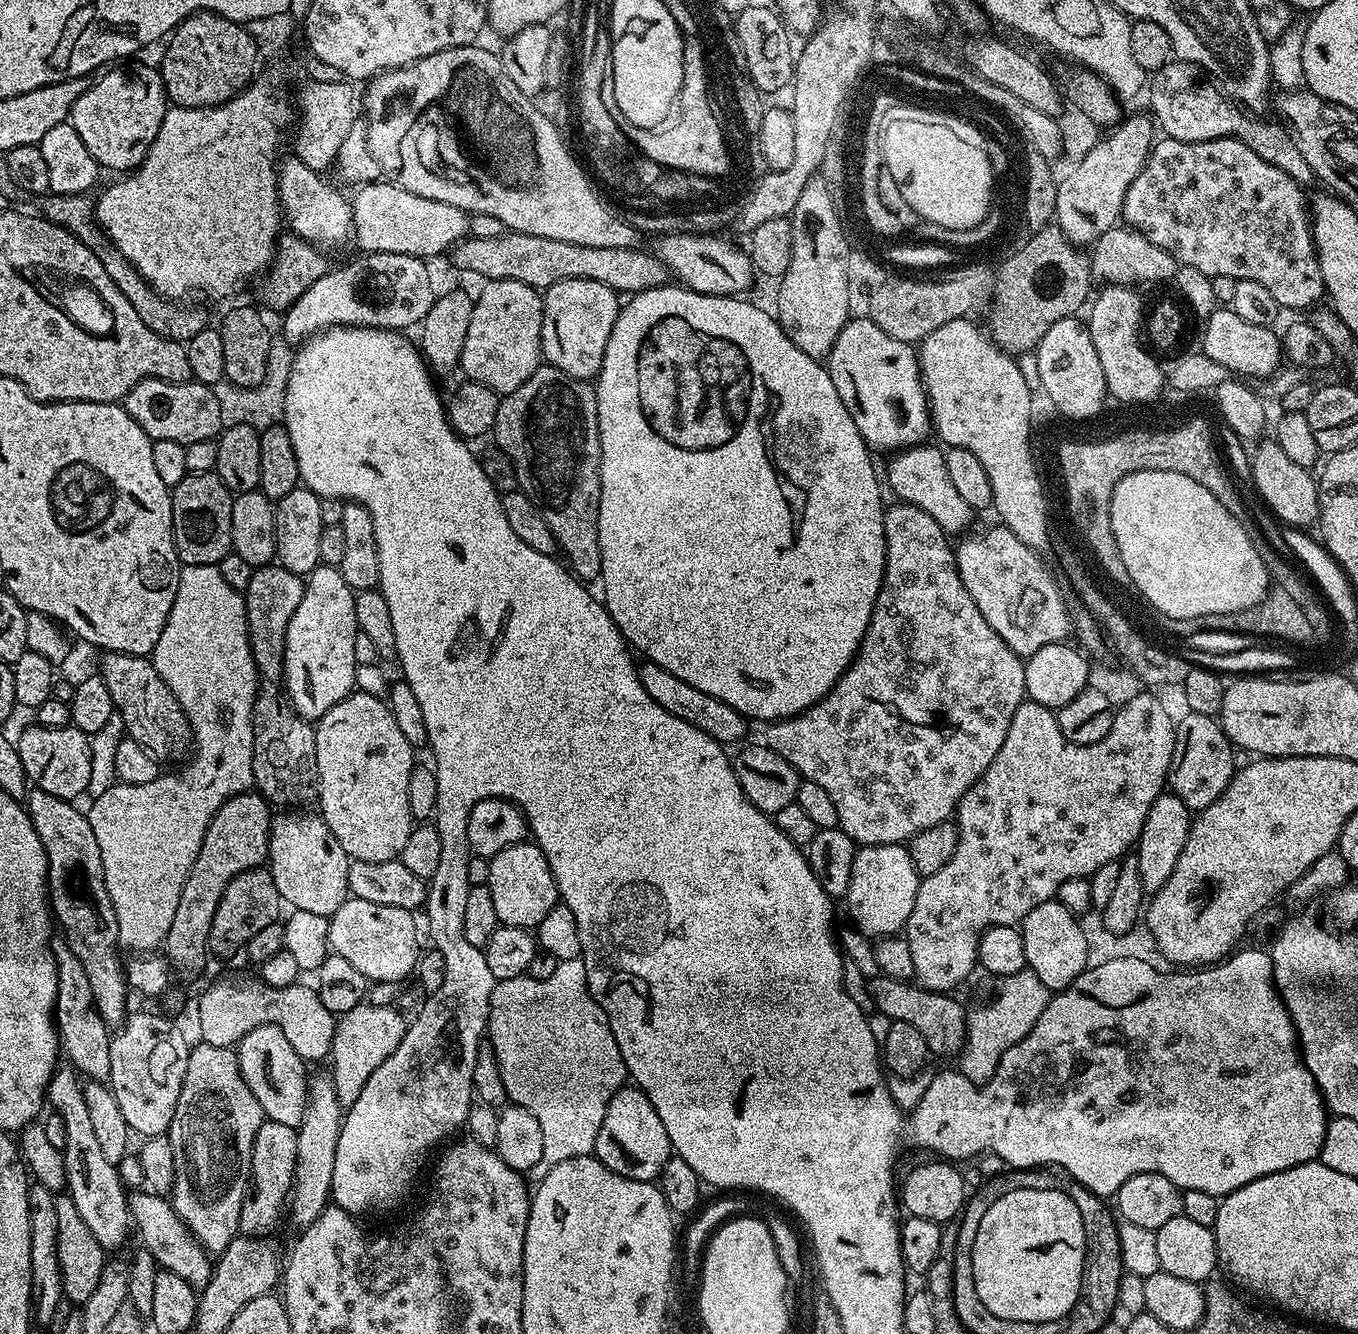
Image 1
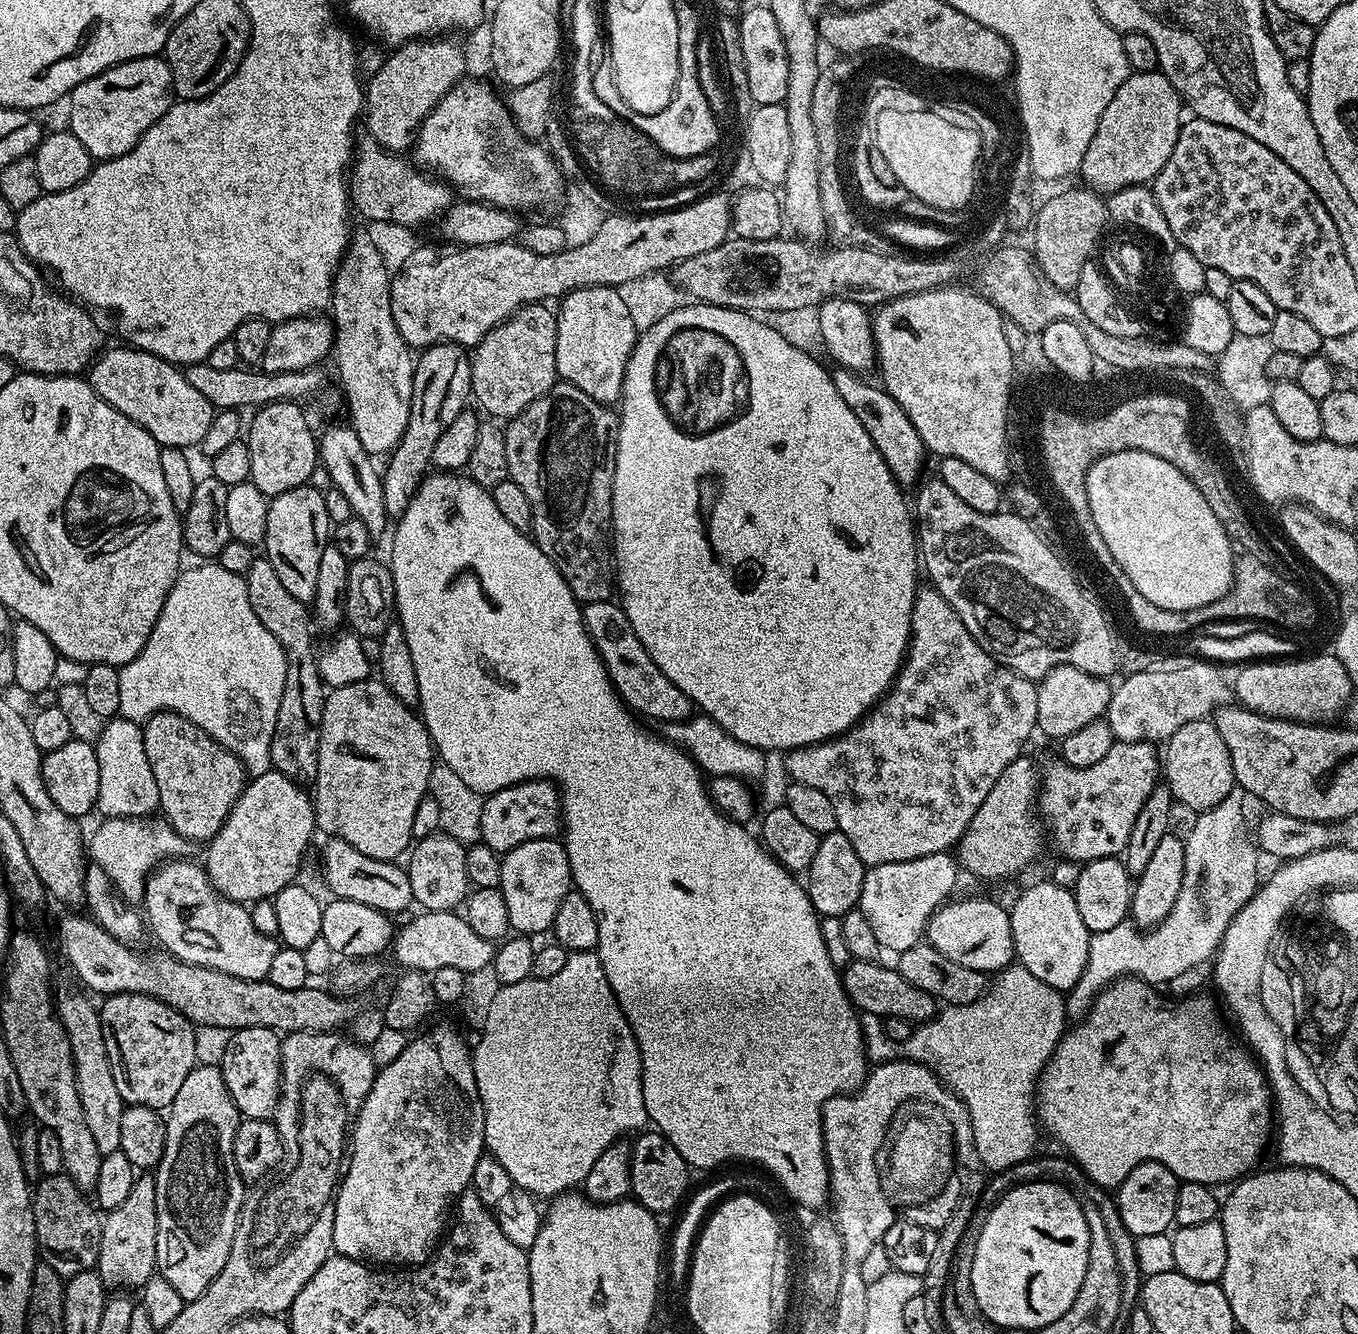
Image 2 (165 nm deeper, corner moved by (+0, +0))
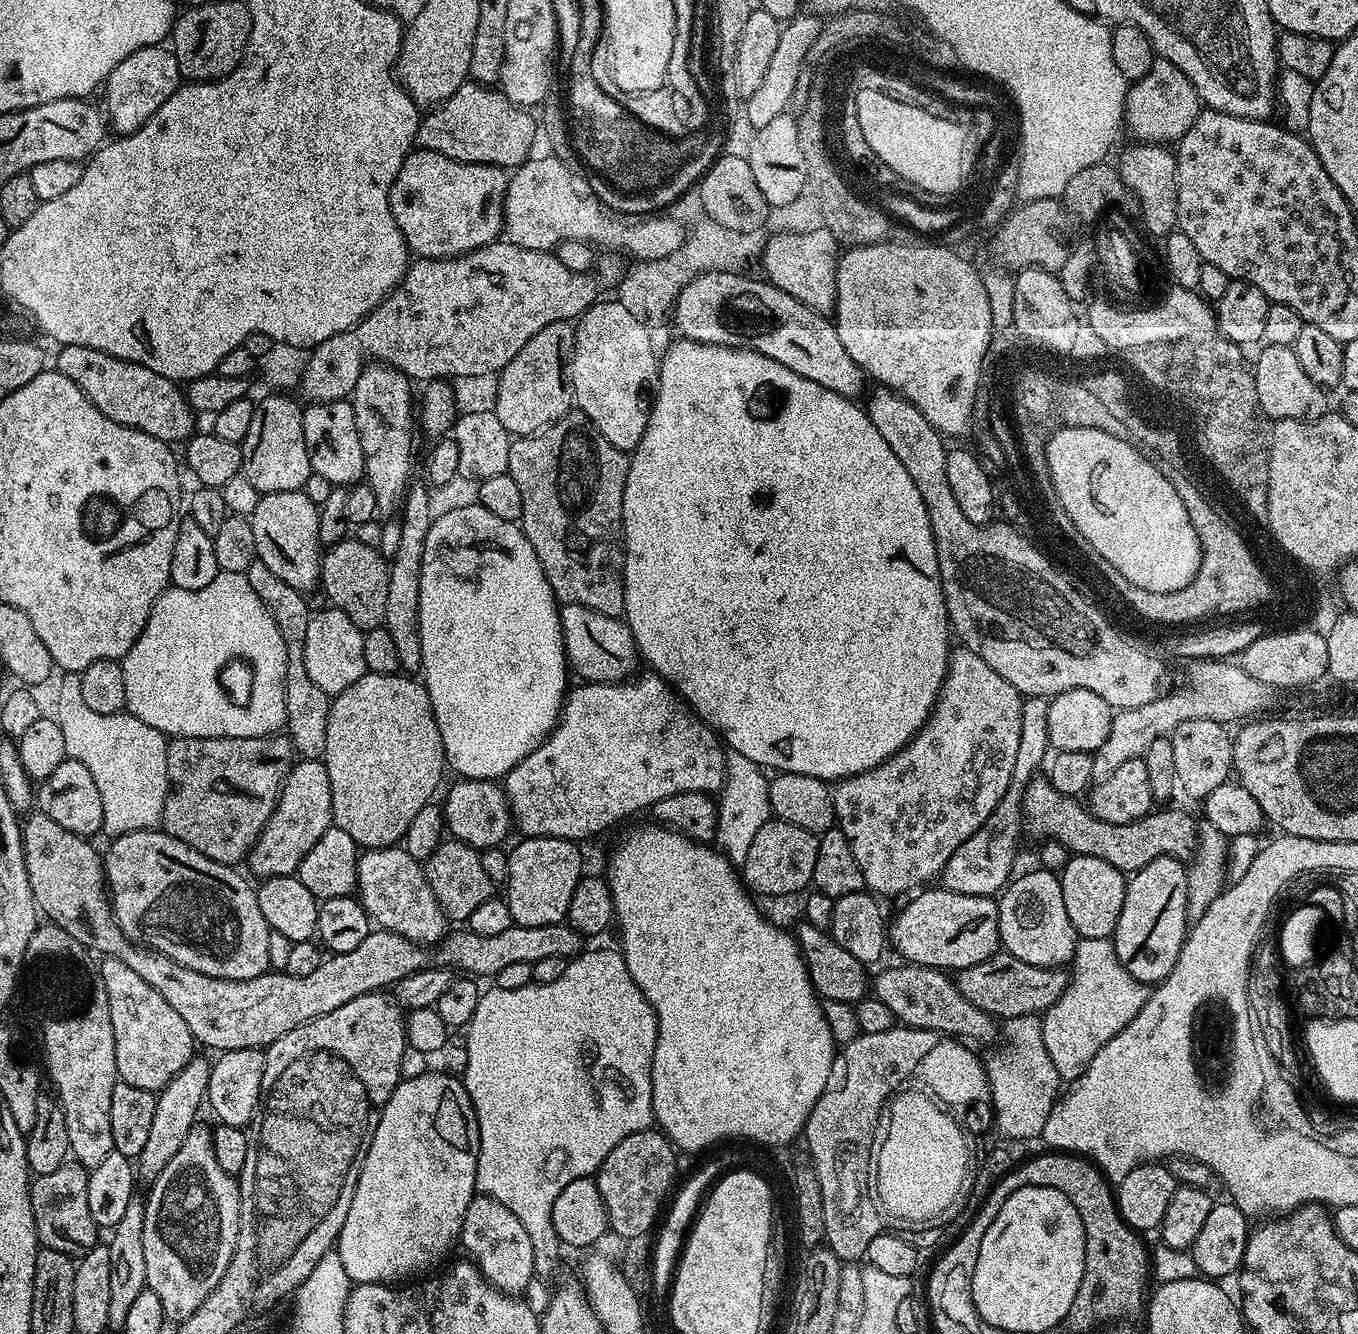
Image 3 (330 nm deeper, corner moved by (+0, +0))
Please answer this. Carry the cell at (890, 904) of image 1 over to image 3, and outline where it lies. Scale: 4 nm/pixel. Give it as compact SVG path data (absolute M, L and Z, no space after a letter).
M1030 696L1024 700L1022 734L1018 734L1018 754L1014 758L1014 774L1010 774L1010 786L1006 786L1006 794L1000 799L998 806L994 806L990 818L986 818L986 822L974 834L970 834L970 838L966 838L966 842L962 842L962 846L958 846L958 850L954 850L950 862L946 862L944 871L938 877L939 883L946 890L958 894L970 894L971 896L995 897L1013 879L1012 863L1016 860L1016 847L1020 844L1020 828L1022 832L1022 825L1024 824L1024 795L1030 782L1036 779L1050 756L1048 742L1050 730L1046 730L1046 717L1048 715L1050 715L1050 710L1048 709L1048 700L1045 697Z

